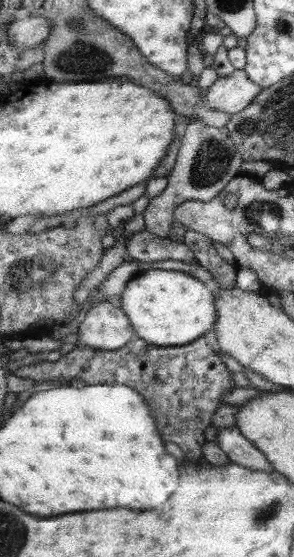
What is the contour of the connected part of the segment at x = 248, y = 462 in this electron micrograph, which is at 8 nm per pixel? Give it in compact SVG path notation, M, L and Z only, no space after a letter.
M239 427L220 428L218 443L228 453L231 462L244 465L250 469L274 473L275 467L266 453L258 449Z

